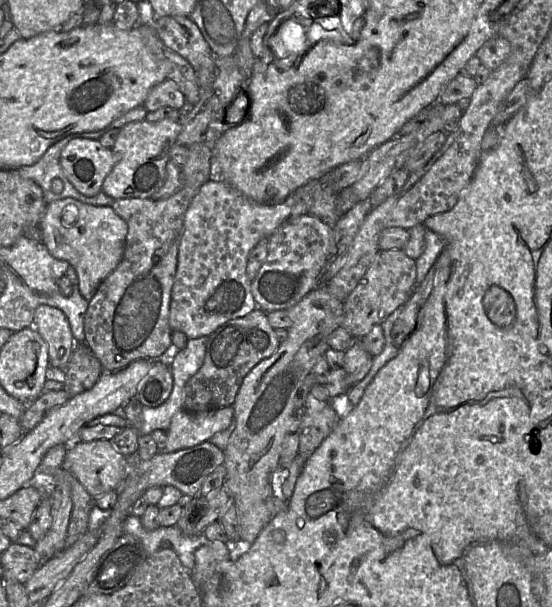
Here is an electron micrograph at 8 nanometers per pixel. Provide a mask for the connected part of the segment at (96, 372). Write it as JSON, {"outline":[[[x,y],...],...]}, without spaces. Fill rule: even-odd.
{"outline":[[[76,343],[65,367],[63,389],[70,398],[89,390],[103,373],[100,361],[85,343]]]}

